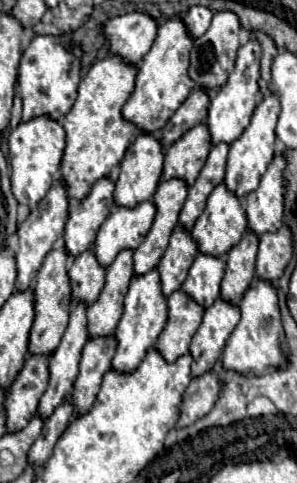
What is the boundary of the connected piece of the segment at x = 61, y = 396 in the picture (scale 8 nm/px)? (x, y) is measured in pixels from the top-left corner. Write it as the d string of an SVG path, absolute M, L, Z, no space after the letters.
M79 302L69 316L69 324L65 328L65 334L61 338L59 348L49 360L49 386L45 394L39 400L37 416L47 420L53 410L69 396L73 390L73 382L79 372L79 358L81 350L87 342L87 318L85 318L87 306Z

